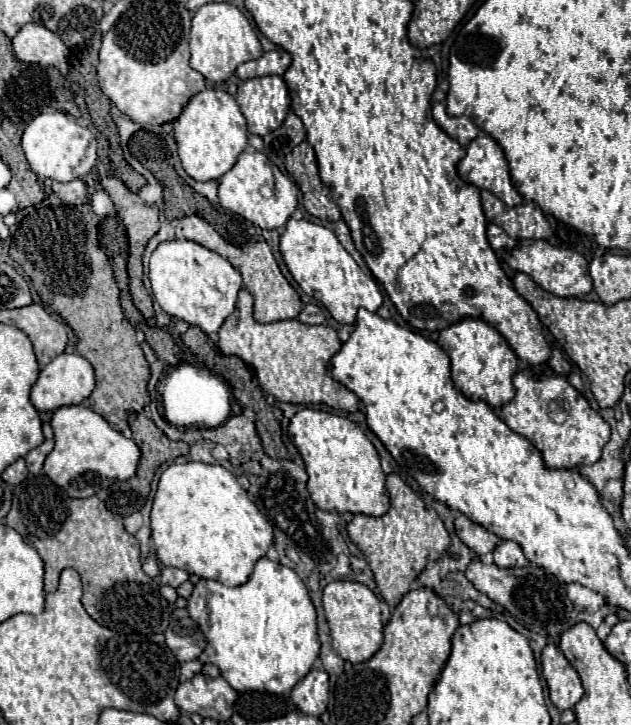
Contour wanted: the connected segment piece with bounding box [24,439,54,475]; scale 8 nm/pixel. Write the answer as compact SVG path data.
M46 439L40 447L36 447L36 449L32 449L24 459L26 459L26 463L28 463L28 469L30 469L30 473L40 473L40 469L42 469L42 465L44 465L44 459L46 459L46 455L52 451L52 447L54 447L54 441L52 439Z

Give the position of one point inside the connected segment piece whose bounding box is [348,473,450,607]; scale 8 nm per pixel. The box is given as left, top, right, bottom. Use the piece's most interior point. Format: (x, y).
(398, 545)

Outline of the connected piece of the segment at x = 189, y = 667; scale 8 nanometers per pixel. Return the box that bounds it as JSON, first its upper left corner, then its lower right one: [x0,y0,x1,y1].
[180,659,203,682]

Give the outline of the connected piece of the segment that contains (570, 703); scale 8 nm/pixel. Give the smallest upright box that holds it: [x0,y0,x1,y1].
[542,643,584,709]

